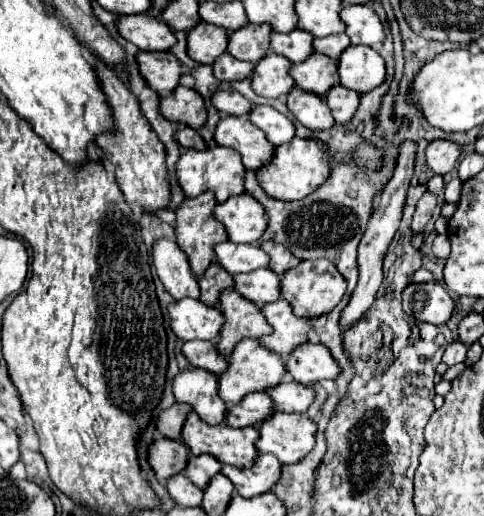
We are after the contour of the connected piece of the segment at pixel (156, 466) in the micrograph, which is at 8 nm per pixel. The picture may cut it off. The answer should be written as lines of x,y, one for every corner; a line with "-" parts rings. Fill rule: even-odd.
162,435
148,447
148,463
158,479
170,479
172,475
182,473
190,455
190,447
184,441
172,441

